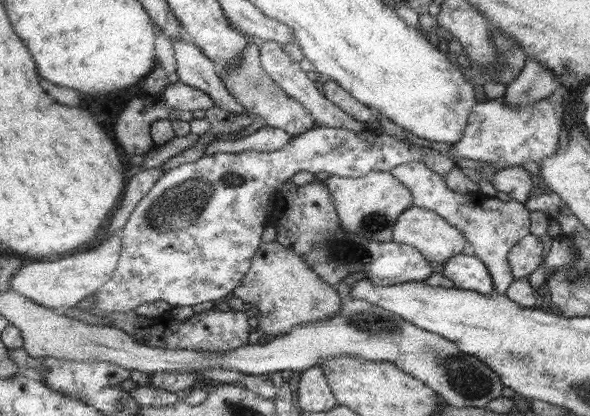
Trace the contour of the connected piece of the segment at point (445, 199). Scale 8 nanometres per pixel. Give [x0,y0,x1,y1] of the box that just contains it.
[389,160,529,295]

